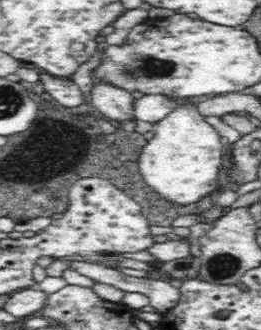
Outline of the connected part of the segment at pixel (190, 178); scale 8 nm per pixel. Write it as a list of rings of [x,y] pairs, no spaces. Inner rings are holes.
[[[167,94],[166,99],[175,101],[177,107],[159,121],[152,123],[152,130],[155,135],[148,140],[146,145],[141,148],[141,155],[137,159],[139,165],[139,175],[143,183],[163,201],[177,205],[177,207],[189,207],[195,203],[201,203],[209,195],[215,197],[220,193],[219,168],[221,166],[221,151],[224,144],[220,142],[221,136],[211,124],[205,121],[205,116],[197,110],[197,103],[189,97],[177,96],[177,94]]]

